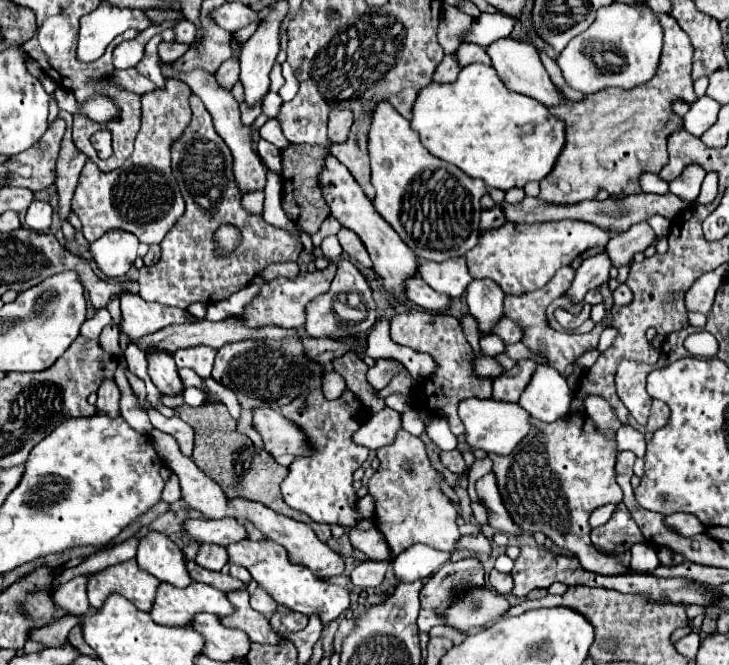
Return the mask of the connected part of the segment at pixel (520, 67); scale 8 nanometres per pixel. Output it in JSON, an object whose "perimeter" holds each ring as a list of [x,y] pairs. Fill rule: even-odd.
{"perimeter":[[[497,39],[487,47],[487,53],[489,53],[493,67],[497,69],[501,81],[507,85],[507,89],[521,93],[521,95],[529,95],[529,97],[537,99],[539,103],[543,103],[545,107],[559,107],[563,103],[561,91],[549,79],[549,73],[545,71],[541,59],[537,57],[537,49],[531,43],[521,43],[521,41],[513,41],[513,39]]]}

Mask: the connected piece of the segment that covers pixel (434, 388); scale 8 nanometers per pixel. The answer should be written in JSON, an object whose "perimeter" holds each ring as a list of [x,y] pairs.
{"perimeter":[[[409,309],[403,313],[397,313],[391,319],[391,339],[399,345],[407,345],[415,351],[429,353],[437,359],[439,369],[427,379],[427,401],[433,403],[435,407],[427,407],[429,411],[437,411],[443,407],[443,411],[449,415],[449,427],[461,427],[461,421],[457,417],[457,405],[465,397],[489,397],[491,395],[491,379],[489,377],[479,377],[475,373],[473,365],[473,349],[471,349],[471,361],[469,361],[469,343],[461,331],[461,325],[455,317],[451,315],[433,315],[423,309]]]}

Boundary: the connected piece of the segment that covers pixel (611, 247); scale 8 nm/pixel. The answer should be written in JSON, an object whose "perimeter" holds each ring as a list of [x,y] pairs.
{"perimeter":[[[637,223],[629,227],[625,233],[613,235],[607,243],[607,253],[615,267],[629,263],[637,251],[645,251],[649,245],[653,245],[655,233],[649,227],[649,223]]]}

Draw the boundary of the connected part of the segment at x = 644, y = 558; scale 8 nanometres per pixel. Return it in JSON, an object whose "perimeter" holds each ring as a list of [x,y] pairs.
{"perimeter":[[[637,543],[631,547],[631,563],[629,563],[631,573],[653,573],[659,565],[661,563],[651,545]]]}

